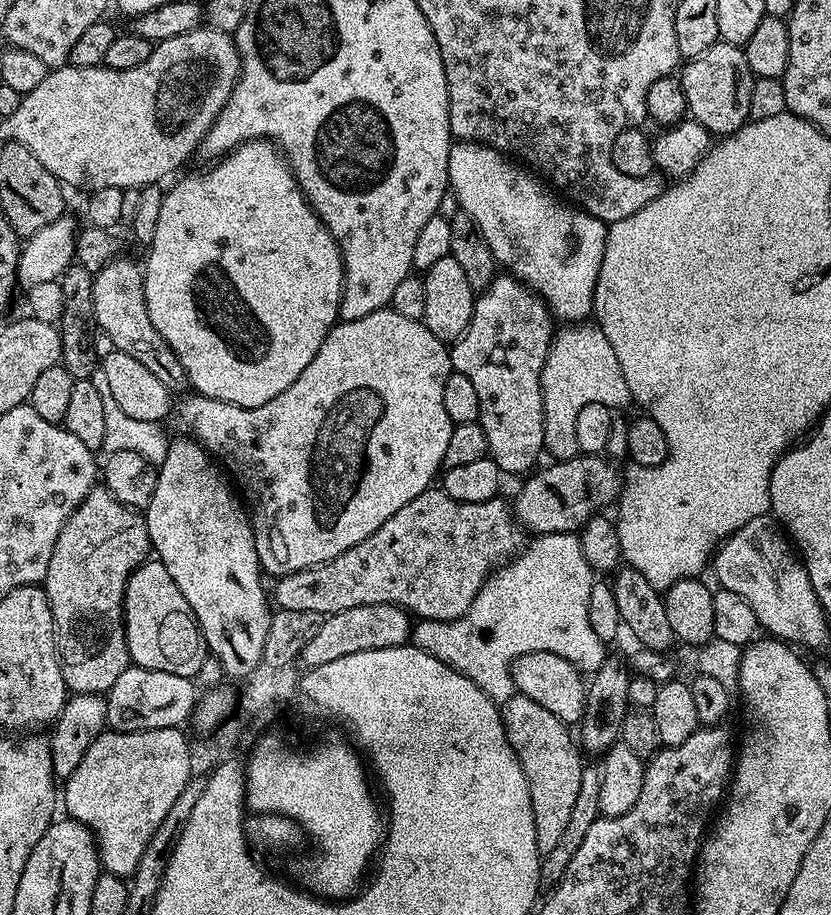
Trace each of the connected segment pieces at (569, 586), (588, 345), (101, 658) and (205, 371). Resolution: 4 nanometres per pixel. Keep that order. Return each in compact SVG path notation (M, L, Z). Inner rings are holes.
M555 532L546 536L536 536L533 544L523 549L515 558L496 569L487 582L478 590L474 602L470 602L470 610L456 620L420 620L413 627L411 643L426 654L438 658L438 662L448 664L454 670L463 673L472 682L480 685L491 700L503 706L509 698L517 695L512 681L511 663L517 656L542 650L552 640L550 650L562 658L566 658L581 673L596 672L606 659L605 641L590 630L590 614L586 614L584 604L584 567L588 559L580 548L579 535L570 532ZM492 680L500 680L500 689L494 688Z
M576 322L567 325L561 333L555 335L551 347L548 349L546 362L543 364L542 386L543 398L543 442L547 455L552 455L557 461L569 460L569 458L579 455L578 436L575 433L575 423L578 413L584 405L590 402L598 402L613 410L619 410L627 403L631 403L629 387L626 386L626 380L622 376L622 370L615 357L614 350L611 349L610 342L602 333L599 325L590 322Z
M103 486L92 488L62 526L42 587L48 593L56 627L56 655L69 693L106 694L118 682L118 674L130 667L124 633L124 591L134 570L149 559L151 552L143 515L135 507L118 502Z
M248 140L232 149L228 155L219 157L213 164L216 164L213 168L196 172L165 191L153 240L146 248L148 261L142 264L146 310L150 314L150 322L154 322L154 330L158 330L170 350L178 354L178 362L182 362L182 370L186 370L189 385L199 395L253 408L262 406L262 402L270 402L270 398L278 398L278 394L282 394L282 390L286 390L286 386L290 386L290 382L294 382L294 378L298 378L298 374L310 366L314 354L318 354L318 346L322 346L328 331L338 323L340 293L344 290L344 263L336 239L316 217L312 205L297 188L288 161L272 141Z

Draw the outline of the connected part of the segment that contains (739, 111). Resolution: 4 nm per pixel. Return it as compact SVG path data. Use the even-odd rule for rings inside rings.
M718 42L710 46L706 54L698 54L698 58L683 65L679 78L688 103L687 115L713 137L731 136L749 123L750 90L754 77L741 45Z

